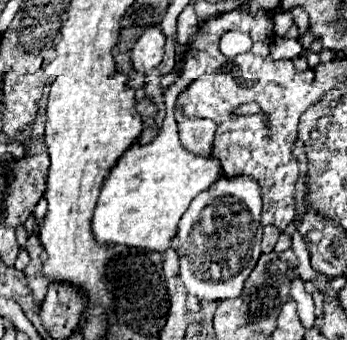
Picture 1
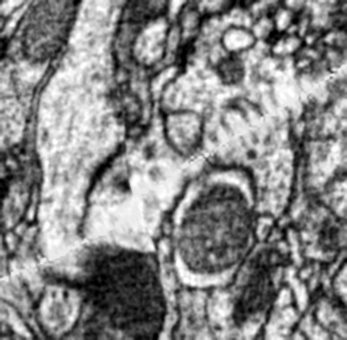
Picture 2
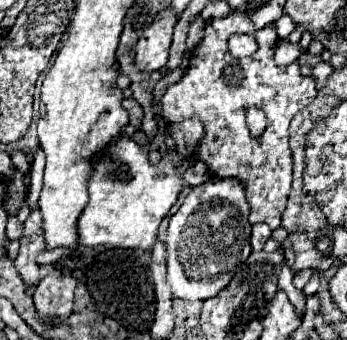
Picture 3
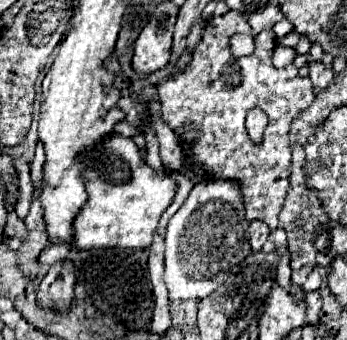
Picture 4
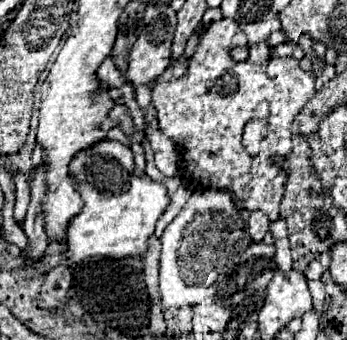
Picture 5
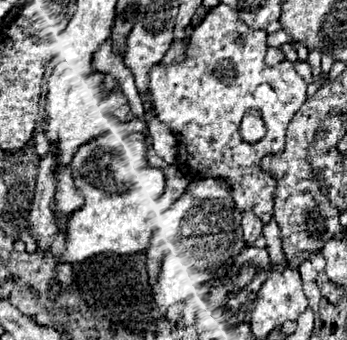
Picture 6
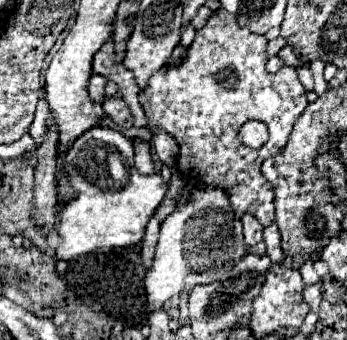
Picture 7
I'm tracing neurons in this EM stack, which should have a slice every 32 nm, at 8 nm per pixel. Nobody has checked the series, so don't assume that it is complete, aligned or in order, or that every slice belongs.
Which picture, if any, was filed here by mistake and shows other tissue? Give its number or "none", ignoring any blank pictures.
none

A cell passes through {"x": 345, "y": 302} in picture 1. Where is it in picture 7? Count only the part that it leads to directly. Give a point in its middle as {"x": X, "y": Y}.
{"x": 340, "y": 255}

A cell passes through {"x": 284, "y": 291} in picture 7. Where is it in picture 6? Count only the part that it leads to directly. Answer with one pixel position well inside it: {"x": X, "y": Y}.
{"x": 282, "y": 299}

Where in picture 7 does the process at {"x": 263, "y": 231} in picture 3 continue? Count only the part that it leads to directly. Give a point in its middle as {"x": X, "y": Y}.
{"x": 253, "y": 230}

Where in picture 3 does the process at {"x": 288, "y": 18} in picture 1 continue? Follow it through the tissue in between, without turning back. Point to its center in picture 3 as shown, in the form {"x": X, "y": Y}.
{"x": 284, "y": 27}

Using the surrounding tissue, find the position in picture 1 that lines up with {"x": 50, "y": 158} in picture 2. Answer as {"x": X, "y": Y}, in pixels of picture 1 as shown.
{"x": 61, "y": 148}

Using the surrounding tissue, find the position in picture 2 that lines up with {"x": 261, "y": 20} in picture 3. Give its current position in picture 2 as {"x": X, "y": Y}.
{"x": 256, "y": 15}

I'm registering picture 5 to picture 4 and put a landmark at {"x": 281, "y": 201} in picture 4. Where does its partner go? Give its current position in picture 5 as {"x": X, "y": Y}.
{"x": 283, "y": 193}

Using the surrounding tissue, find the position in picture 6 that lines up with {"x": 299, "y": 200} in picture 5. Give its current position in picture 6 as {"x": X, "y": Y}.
{"x": 295, "y": 203}

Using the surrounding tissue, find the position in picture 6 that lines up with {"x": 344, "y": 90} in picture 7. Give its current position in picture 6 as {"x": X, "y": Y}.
{"x": 342, "y": 85}

